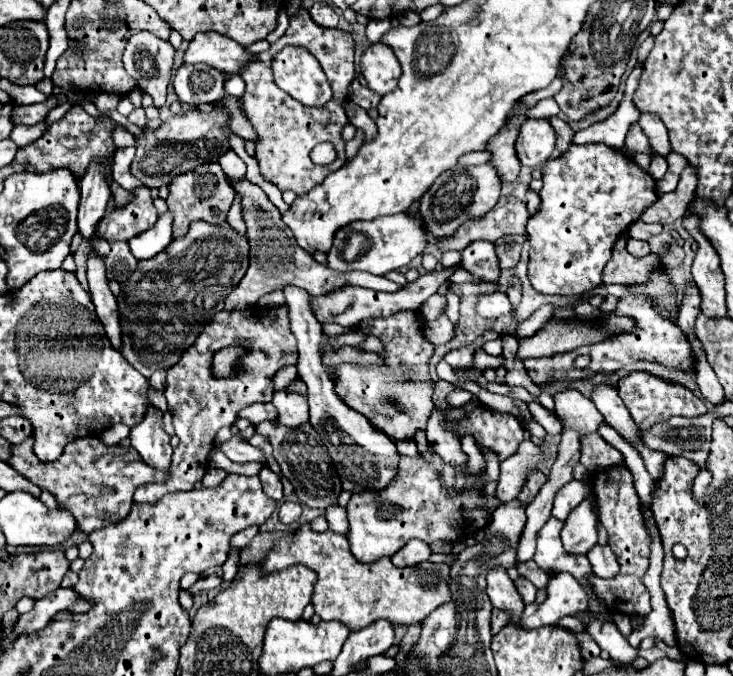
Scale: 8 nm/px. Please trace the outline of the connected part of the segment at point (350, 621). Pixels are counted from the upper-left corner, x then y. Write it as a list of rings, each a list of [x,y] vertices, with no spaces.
[[[309,524],[297,528],[291,536],[287,534],[275,540],[273,550],[261,564],[265,572],[283,570],[289,564],[303,564],[315,570],[319,574],[313,590],[315,614],[319,614],[321,620],[337,620],[351,632],[357,632],[379,618],[401,626],[421,624],[429,612],[451,600],[449,564],[423,562],[409,568],[395,568],[389,558],[363,564],[351,554],[345,536],[339,536],[331,530],[317,534],[309,528]]]

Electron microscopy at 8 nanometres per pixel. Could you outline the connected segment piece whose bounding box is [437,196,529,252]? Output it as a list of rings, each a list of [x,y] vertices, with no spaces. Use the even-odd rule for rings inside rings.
[[[503,196],[495,204],[495,208],[475,220],[467,220],[463,226],[459,226],[451,236],[439,238],[437,246],[441,252],[447,250],[463,250],[475,240],[487,240],[495,242],[501,236],[507,234],[525,234],[525,224],[529,220],[529,212],[525,208],[525,202],[517,200],[515,196]]]

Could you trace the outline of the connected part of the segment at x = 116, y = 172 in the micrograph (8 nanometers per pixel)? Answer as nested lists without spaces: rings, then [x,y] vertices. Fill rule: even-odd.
[[[132,146],[118,148],[114,154],[112,178],[126,190],[132,190],[143,185],[130,173],[130,165],[135,156],[135,152],[136,148]]]

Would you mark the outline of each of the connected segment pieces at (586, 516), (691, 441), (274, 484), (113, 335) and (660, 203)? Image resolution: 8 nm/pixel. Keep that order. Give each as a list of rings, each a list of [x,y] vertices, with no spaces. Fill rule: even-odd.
[[[583,500],[565,520],[563,546],[569,554],[585,554],[597,544],[597,514],[591,500]]]
[[[709,414],[699,418],[671,418],[655,424],[651,432],[643,432],[643,440],[653,450],[661,450],[669,456],[689,458],[703,468],[709,454],[713,420],[715,418]]]
[[[263,466],[261,472],[259,472],[259,478],[261,478],[261,484],[263,484],[265,494],[267,494],[269,498],[281,502],[281,500],[283,500],[283,484],[281,484],[279,476],[277,476],[271,468]]]
[[[89,252],[87,280],[89,280],[89,292],[91,292],[91,300],[95,304],[97,316],[101,320],[101,324],[105,326],[105,334],[111,340],[113,348],[117,352],[121,352],[121,322],[119,322],[117,300],[107,286],[103,262],[93,252]]]
[[[688,165],[680,176],[676,190],[671,194],[661,194],[657,198],[657,202],[643,212],[641,220],[643,222],[659,222],[663,226],[675,222],[677,218],[681,218],[685,214],[687,202],[695,196],[696,186],[695,169]]]

